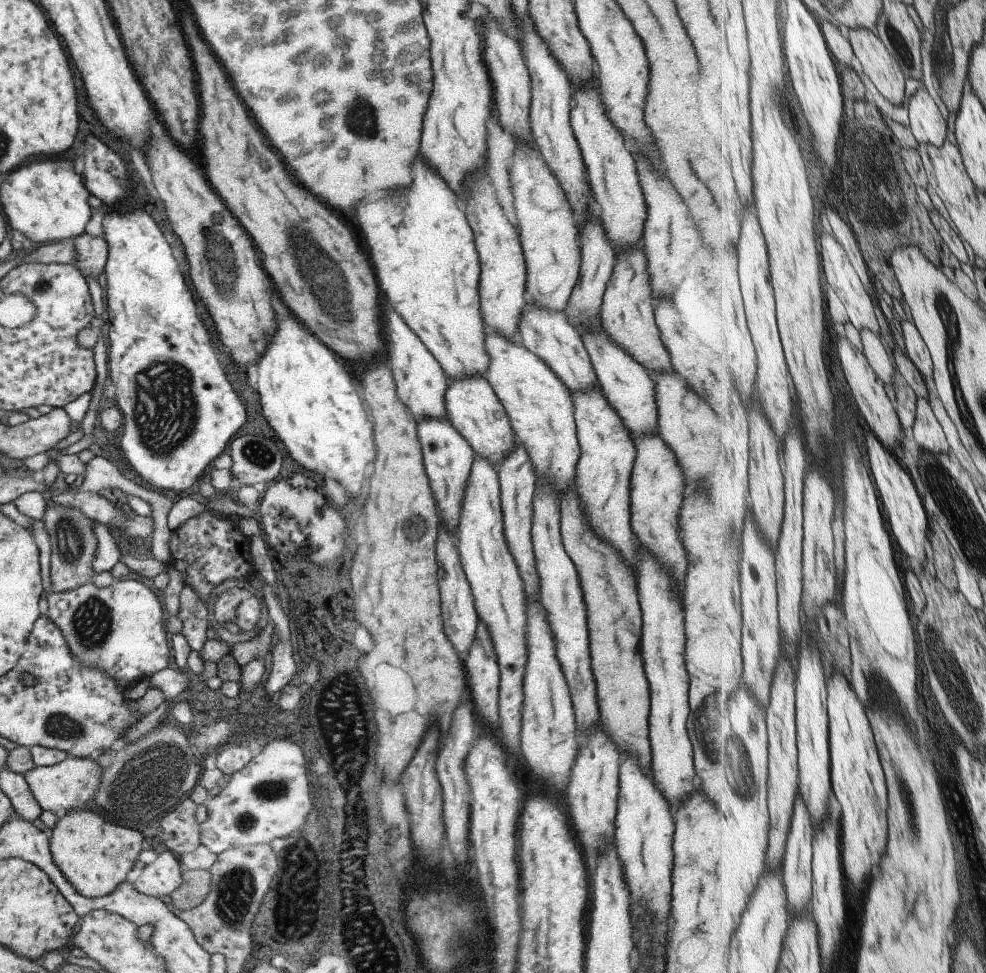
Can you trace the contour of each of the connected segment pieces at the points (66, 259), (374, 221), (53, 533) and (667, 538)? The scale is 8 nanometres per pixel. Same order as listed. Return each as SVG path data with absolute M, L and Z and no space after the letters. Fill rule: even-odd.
M72 239L61 242L52 242L40 245L25 258L17 262L16 266L22 264L71 264L75 267L75 248Z
M419 153L411 164L411 176L413 180L409 188L399 188L385 198L355 204L355 220L367 240L365 244L369 248L373 274L389 304L395 304L397 314L405 320L405 324L409 324L413 334L425 345L425 350L429 350L437 360L447 381L477 374L485 378L489 358L483 344L485 330L480 317L478 293L480 266L473 233L457 206L453 190L441 180L441 176L427 168Z
M58 504L49 506L49 508L45 507L40 520L49 536L48 577L51 590L53 592L65 592L89 583L94 574L91 562L93 562L95 548L97 548L97 540L95 540L93 528L91 528L93 522L89 518L85 518L79 510Z
M649 432L645 436L632 438L635 444L635 460L633 472L629 476L629 526L631 532L645 548L649 548L657 560L661 560L677 578L679 586L683 582L685 572L685 556L681 552L681 544L677 540L675 516L681 504L681 488L683 474L675 462L673 452L663 444L663 440Z

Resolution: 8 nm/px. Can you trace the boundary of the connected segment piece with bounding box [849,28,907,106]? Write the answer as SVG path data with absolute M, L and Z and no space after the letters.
M868 28L850 29L849 37L864 74L878 92L893 106L903 106L907 78L897 58L885 48L881 38Z

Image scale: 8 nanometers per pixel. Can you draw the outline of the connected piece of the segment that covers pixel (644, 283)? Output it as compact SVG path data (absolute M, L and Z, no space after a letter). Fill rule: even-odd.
M623 248L621 252L617 252L615 266L599 308L599 318L600 326L607 332L611 342L615 342L619 348L625 348L643 368L671 368L669 356L659 340L659 332L653 322L647 260L641 248Z

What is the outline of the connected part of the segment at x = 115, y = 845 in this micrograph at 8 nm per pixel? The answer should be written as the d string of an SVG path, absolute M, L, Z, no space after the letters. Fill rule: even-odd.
M84 808L65 811L49 831L48 849L53 864L77 894L85 898L111 894L125 880L142 850L143 836L138 830L110 824L98 813Z

